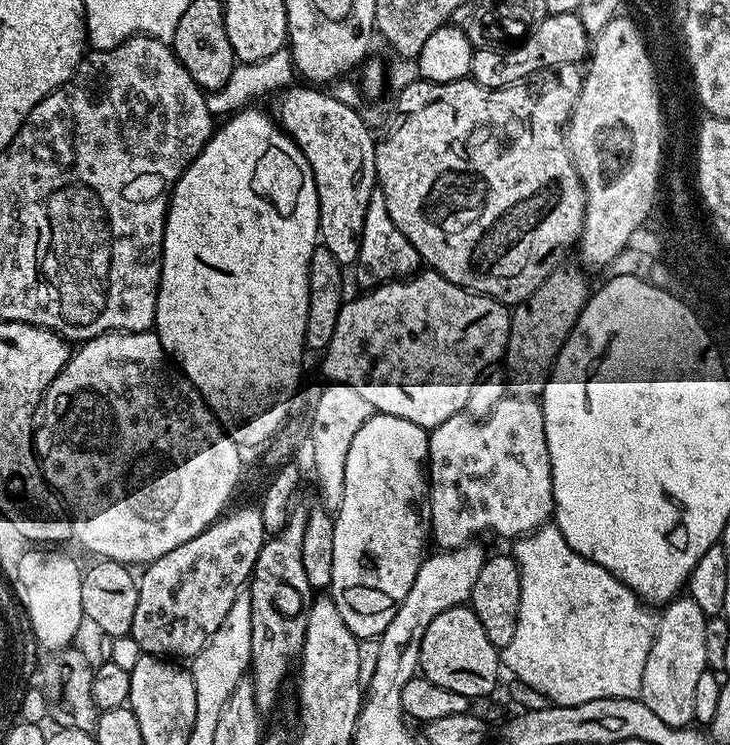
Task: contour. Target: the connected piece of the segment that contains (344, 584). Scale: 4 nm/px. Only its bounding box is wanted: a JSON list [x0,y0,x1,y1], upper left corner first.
[330,412,432,640]

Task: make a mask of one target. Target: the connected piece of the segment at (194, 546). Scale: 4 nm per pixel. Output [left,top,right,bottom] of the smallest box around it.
[130,503,266,658]

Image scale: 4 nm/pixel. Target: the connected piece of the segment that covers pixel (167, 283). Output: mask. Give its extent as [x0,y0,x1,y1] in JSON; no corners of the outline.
[154,106,320,446]

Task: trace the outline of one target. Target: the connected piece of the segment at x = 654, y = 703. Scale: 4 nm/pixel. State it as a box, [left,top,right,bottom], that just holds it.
[639,594,709,728]

